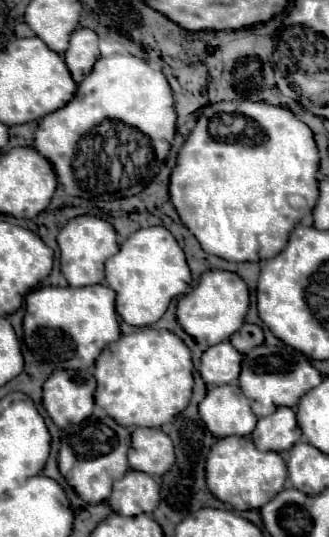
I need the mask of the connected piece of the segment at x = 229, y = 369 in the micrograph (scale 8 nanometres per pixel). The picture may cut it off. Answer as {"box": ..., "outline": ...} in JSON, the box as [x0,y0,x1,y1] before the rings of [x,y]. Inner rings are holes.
{"box":[199,341,241,387],"outline":[[[223,341],[219,345],[209,347],[201,355],[199,373],[209,387],[215,387],[235,381],[239,377],[239,367],[241,367],[241,353],[229,341]]]}

